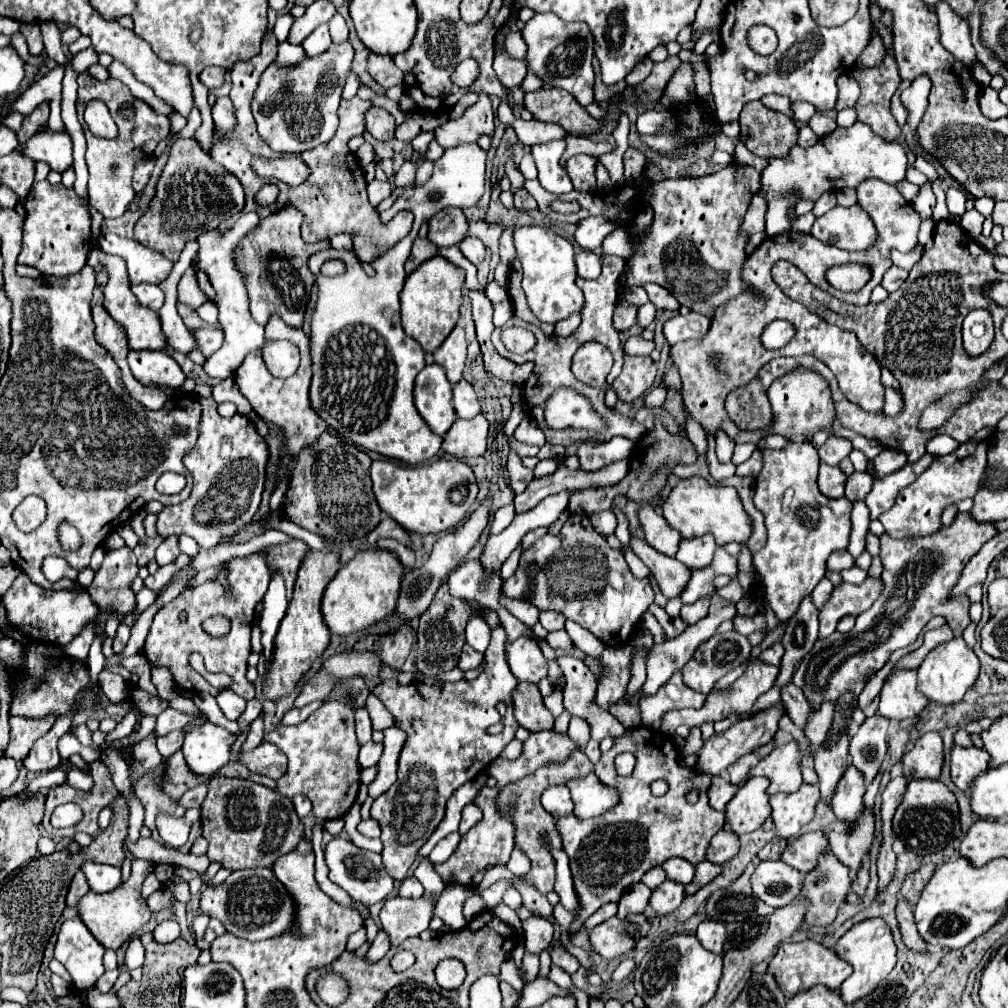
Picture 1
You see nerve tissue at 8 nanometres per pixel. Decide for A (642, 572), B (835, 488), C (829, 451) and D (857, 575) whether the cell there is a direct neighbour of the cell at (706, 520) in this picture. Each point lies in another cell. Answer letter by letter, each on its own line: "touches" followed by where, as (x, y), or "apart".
A: apart
B: apart
C: apart
D: apart

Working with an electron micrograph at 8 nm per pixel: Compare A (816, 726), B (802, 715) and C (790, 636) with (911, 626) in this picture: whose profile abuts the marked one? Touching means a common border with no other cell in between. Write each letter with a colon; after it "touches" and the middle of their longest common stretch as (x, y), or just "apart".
A: touches (822, 703)
B: touches (803, 695)
C: touches (801, 660)

